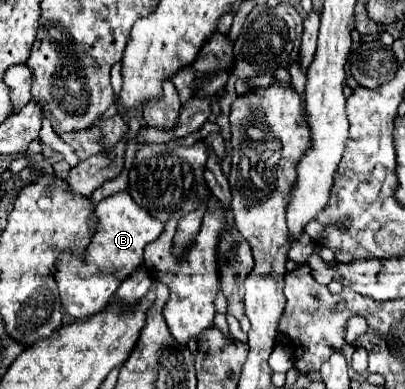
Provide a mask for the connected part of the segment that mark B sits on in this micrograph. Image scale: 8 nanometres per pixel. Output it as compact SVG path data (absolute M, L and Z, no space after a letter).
M119 191L97 203L95 207L95 233L87 245L85 261L63 255L57 263L57 285L63 309L75 319L87 319L101 313L113 299L117 287L139 267L143 267L145 245L153 243L161 233L163 225L147 209L137 205L129 191Z

